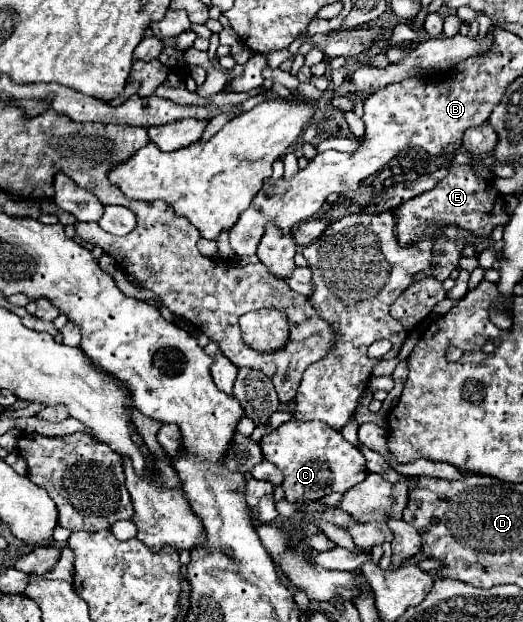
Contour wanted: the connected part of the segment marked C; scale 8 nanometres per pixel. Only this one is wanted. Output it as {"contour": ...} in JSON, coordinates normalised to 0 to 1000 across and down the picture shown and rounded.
{"contour":[[[556,675],[518,698],[499,704],[499,723],[514,743],[522,743],[545,765],[541,788],[553,807],[610,804],[633,791],[663,791],[679,778],[702,768],[694,730],[667,714],[648,695],[610,675]]]}

